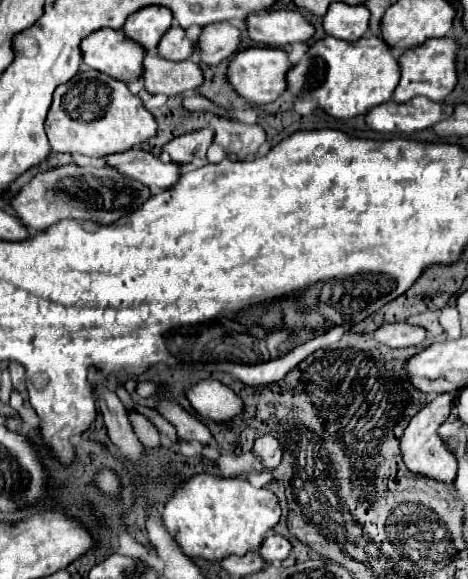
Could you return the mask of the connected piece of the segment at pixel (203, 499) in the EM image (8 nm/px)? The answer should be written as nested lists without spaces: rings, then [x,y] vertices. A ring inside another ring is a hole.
[[[196,475],[170,497],[162,511],[168,533],[178,541],[184,555],[206,561],[222,561],[230,555],[256,551],[268,529],[280,521],[280,503],[268,489],[256,489],[242,477]]]

